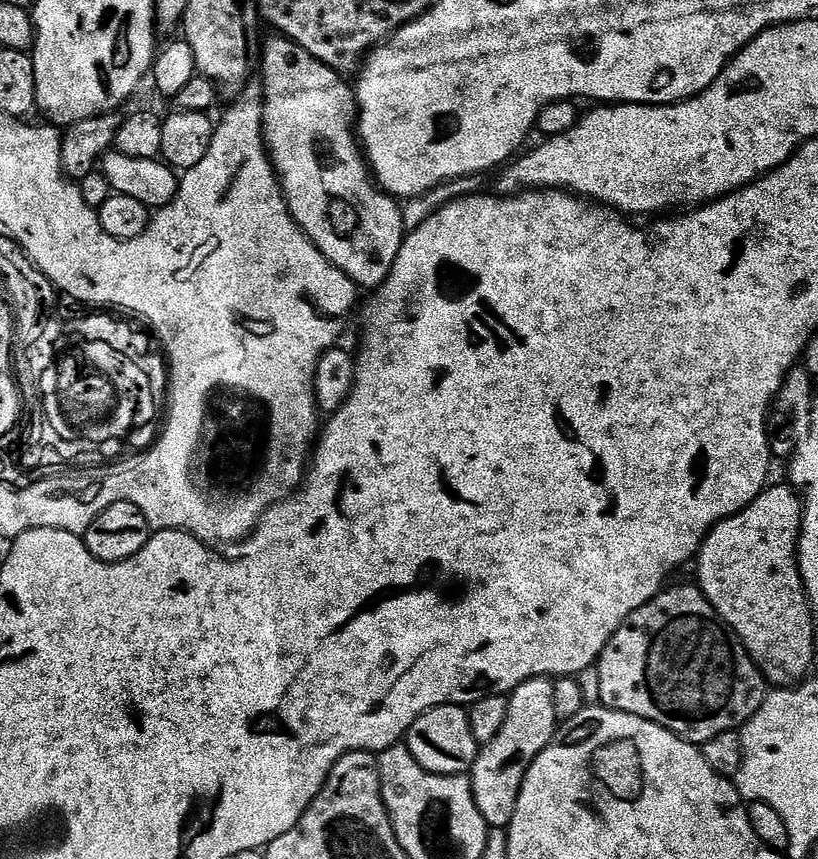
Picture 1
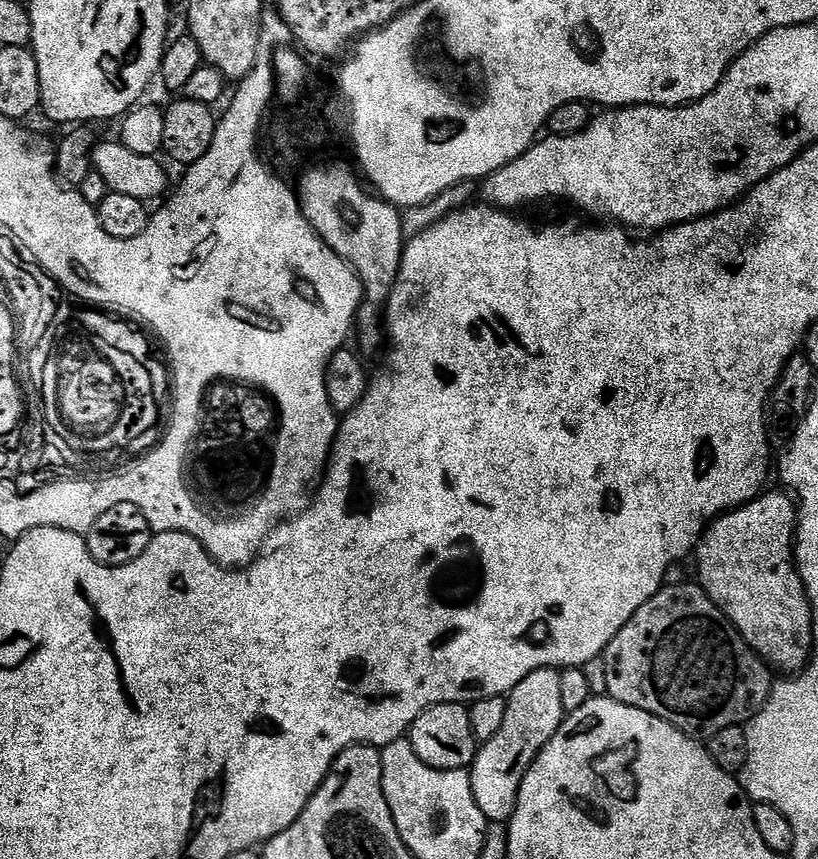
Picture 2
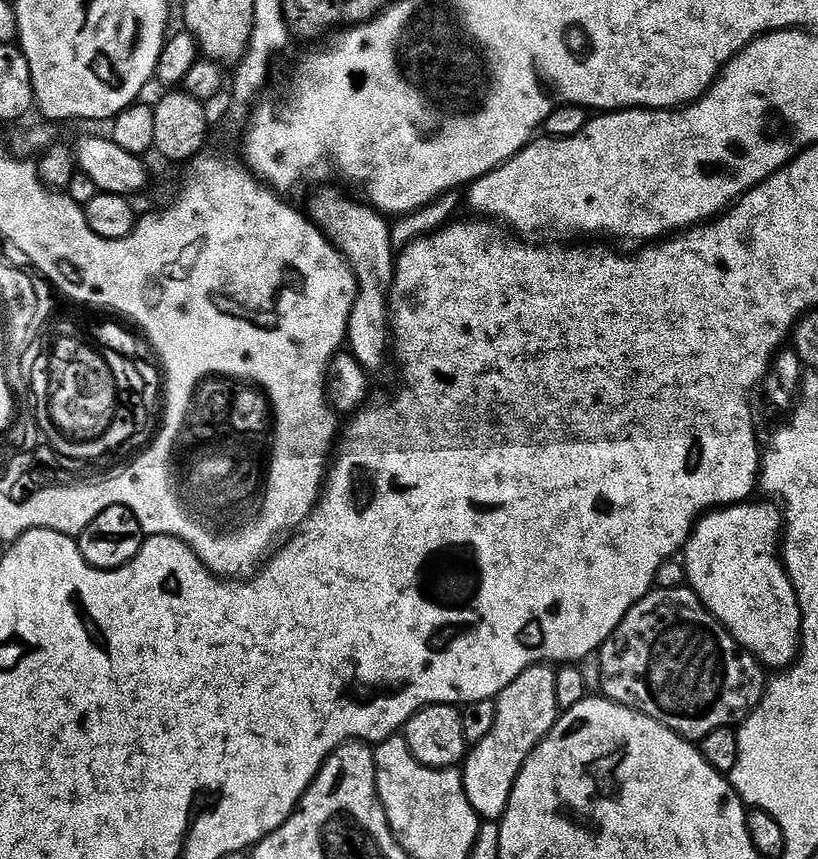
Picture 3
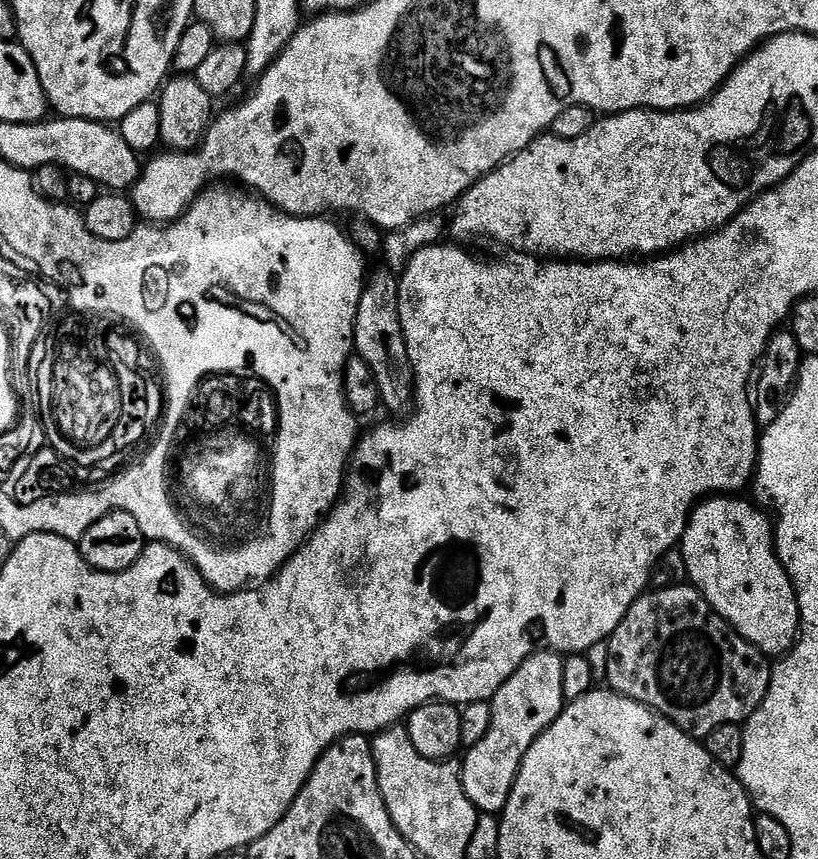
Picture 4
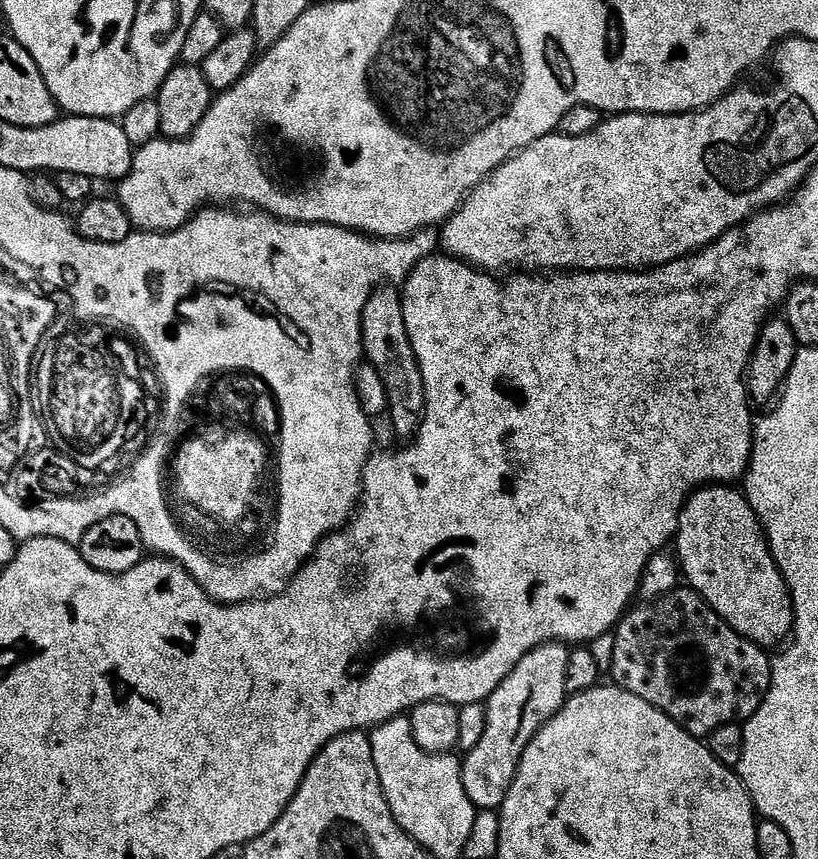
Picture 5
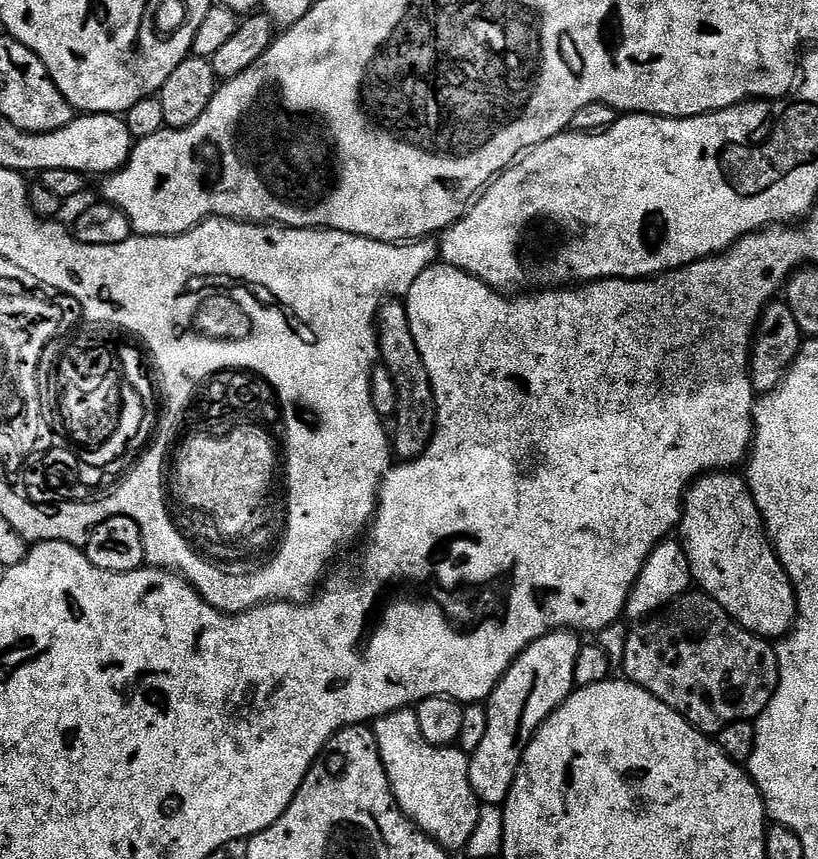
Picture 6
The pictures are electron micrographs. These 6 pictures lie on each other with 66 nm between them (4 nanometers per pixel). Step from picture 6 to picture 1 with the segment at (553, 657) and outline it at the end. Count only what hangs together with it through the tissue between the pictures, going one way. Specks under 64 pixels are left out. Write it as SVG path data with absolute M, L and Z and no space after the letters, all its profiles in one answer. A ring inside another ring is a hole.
M551 679L527 680L508 696L506 722L494 742L483 745L470 773L472 793L489 829L507 829L518 806L522 782L538 754L555 738L558 721L554 714L554 683Z

